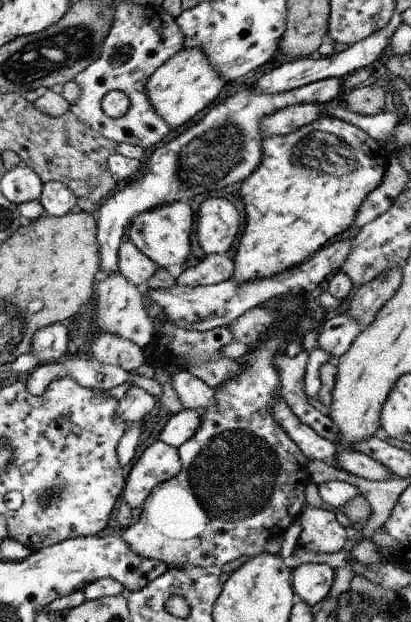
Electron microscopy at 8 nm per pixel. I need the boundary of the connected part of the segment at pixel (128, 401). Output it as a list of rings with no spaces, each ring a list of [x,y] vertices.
[[[132,386],[119,400],[116,414],[124,423],[142,423],[144,417],[154,409],[155,401],[156,399],[143,388]]]

